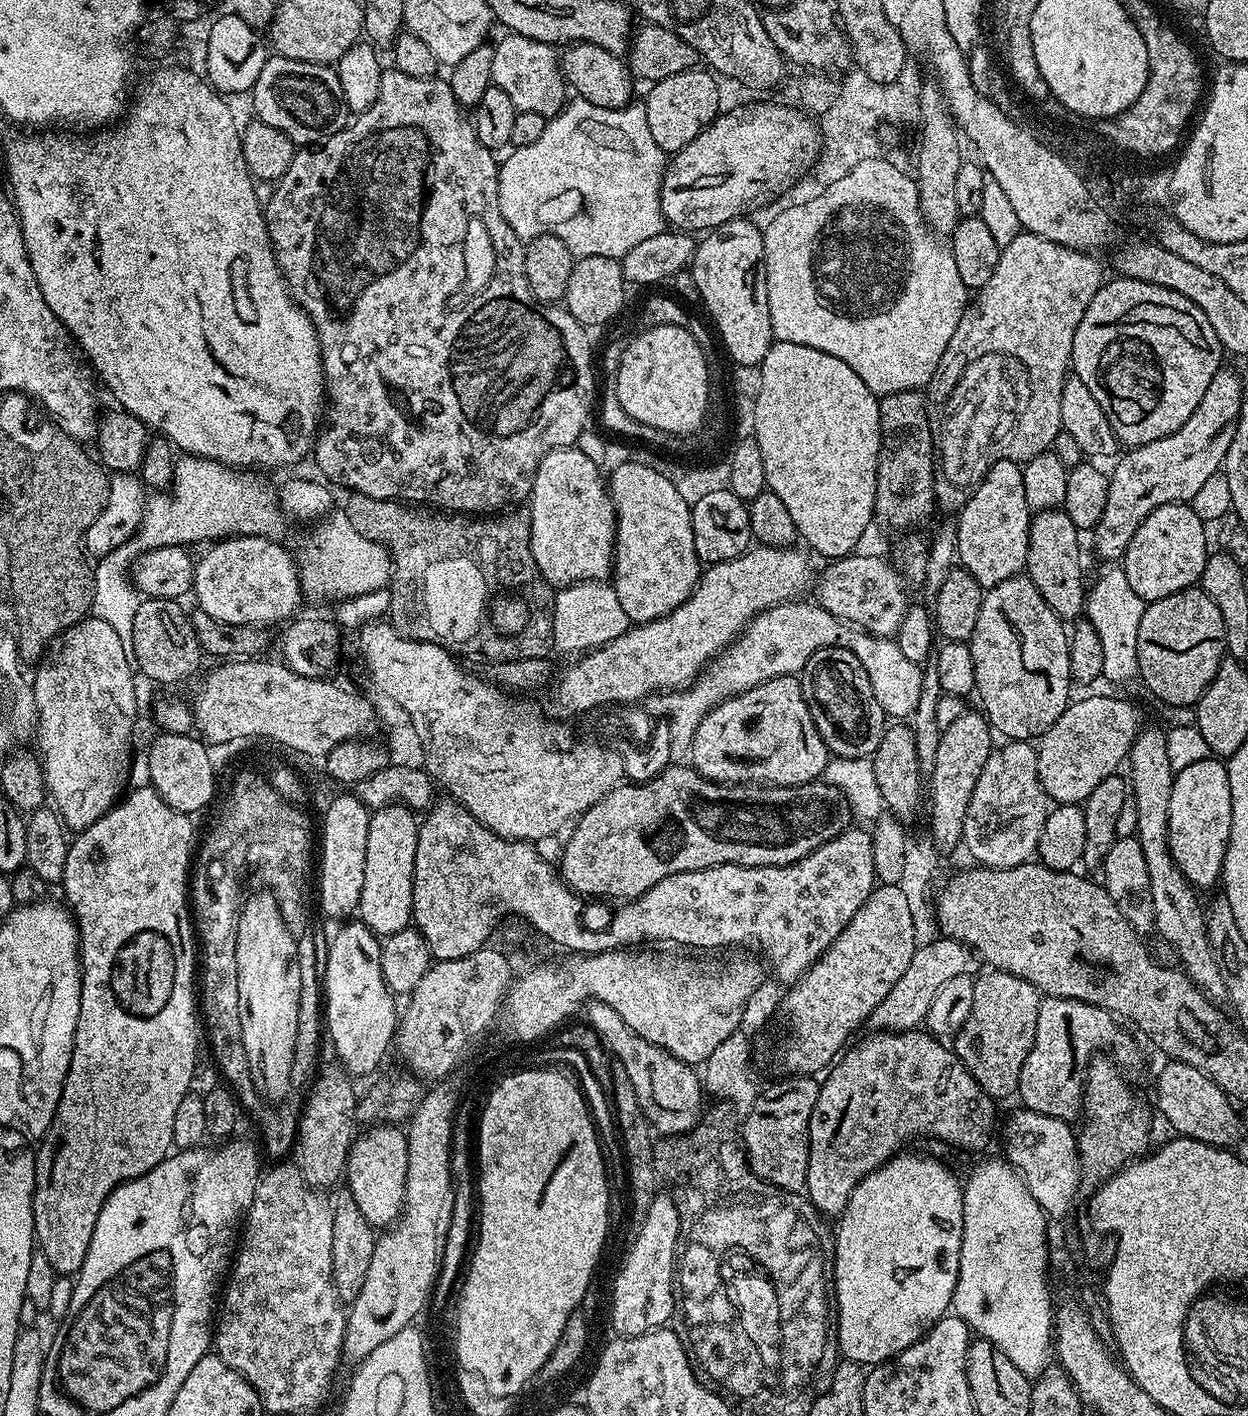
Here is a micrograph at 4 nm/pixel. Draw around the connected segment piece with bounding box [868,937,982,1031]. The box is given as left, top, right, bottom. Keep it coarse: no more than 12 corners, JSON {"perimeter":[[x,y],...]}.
{"perimeter":[[948,937],[921,943],[871,1012],[875,1031],[913,1031],[952,978],[982,964]]}

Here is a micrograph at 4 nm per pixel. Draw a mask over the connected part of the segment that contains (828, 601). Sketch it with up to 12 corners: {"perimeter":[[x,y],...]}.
{"perimeter":[[880,556],[833,559],[815,581],[820,607],[895,637],[906,581]]}

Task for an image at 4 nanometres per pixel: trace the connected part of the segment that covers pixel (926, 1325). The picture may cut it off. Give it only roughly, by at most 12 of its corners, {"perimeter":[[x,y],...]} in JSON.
{"perimeter":[[897,1154],[834,1228],[839,1355],[949,1315],[961,1177]]}

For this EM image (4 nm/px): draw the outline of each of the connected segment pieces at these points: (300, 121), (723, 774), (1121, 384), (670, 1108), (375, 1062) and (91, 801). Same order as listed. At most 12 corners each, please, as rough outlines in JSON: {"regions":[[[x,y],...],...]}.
{"regions":[[[269,55],[255,119],[296,146],[350,123],[335,67]],[[796,676],[698,722],[691,767],[716,784],[819,781],[828,747]],[[1109,279],[1070,368],[1121,445],[1174,434],[1222,349],[1190,298]],[[606,1002],[587,1027],[630,1074],[662,1135],[700,1122],[693,1065],[646,1042]],[[337,930],[322,960],[335,1059],[356,1078],[396,1038],[376,933]],[[89,615],[30,680],[65,829],[121,799],[134,664]]]}

